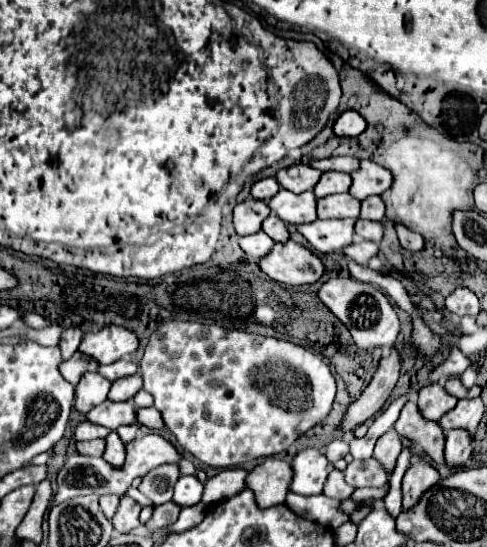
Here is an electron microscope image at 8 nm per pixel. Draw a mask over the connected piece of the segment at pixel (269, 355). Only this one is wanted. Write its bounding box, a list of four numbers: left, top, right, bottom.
[139,321,337,469]

